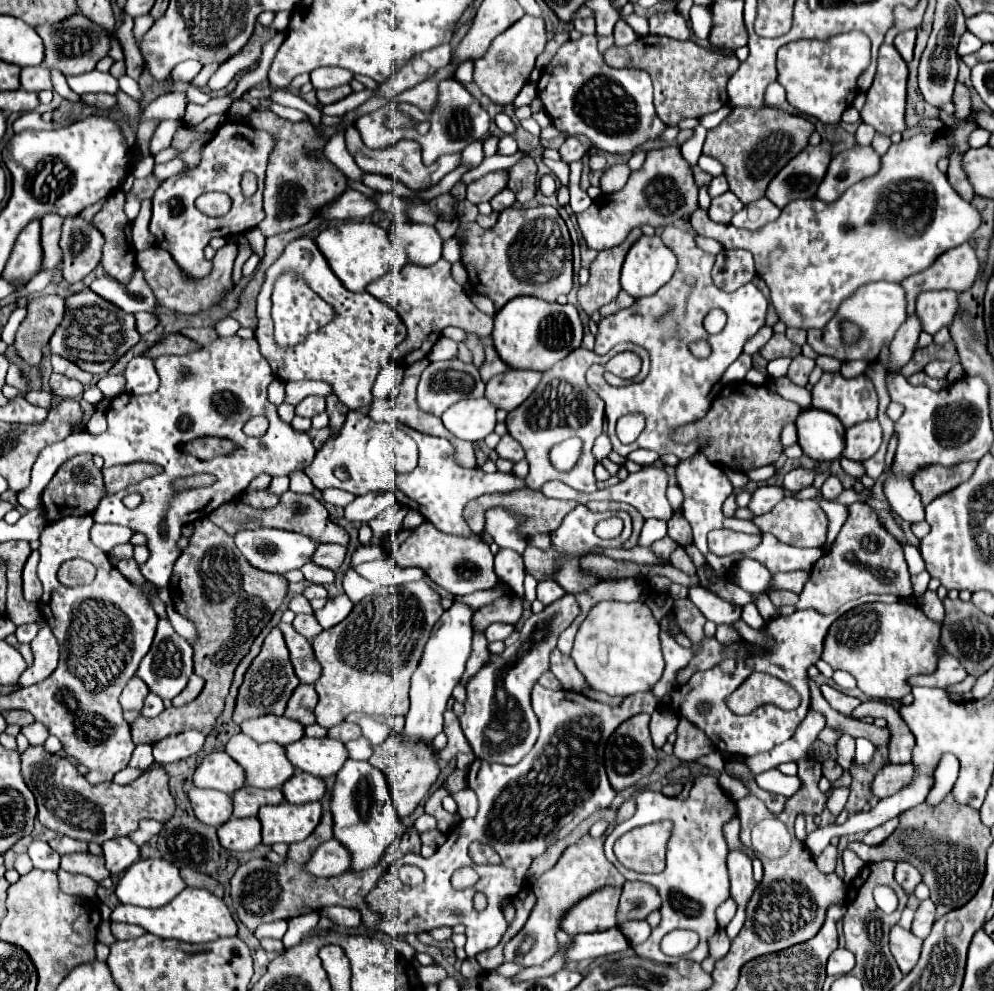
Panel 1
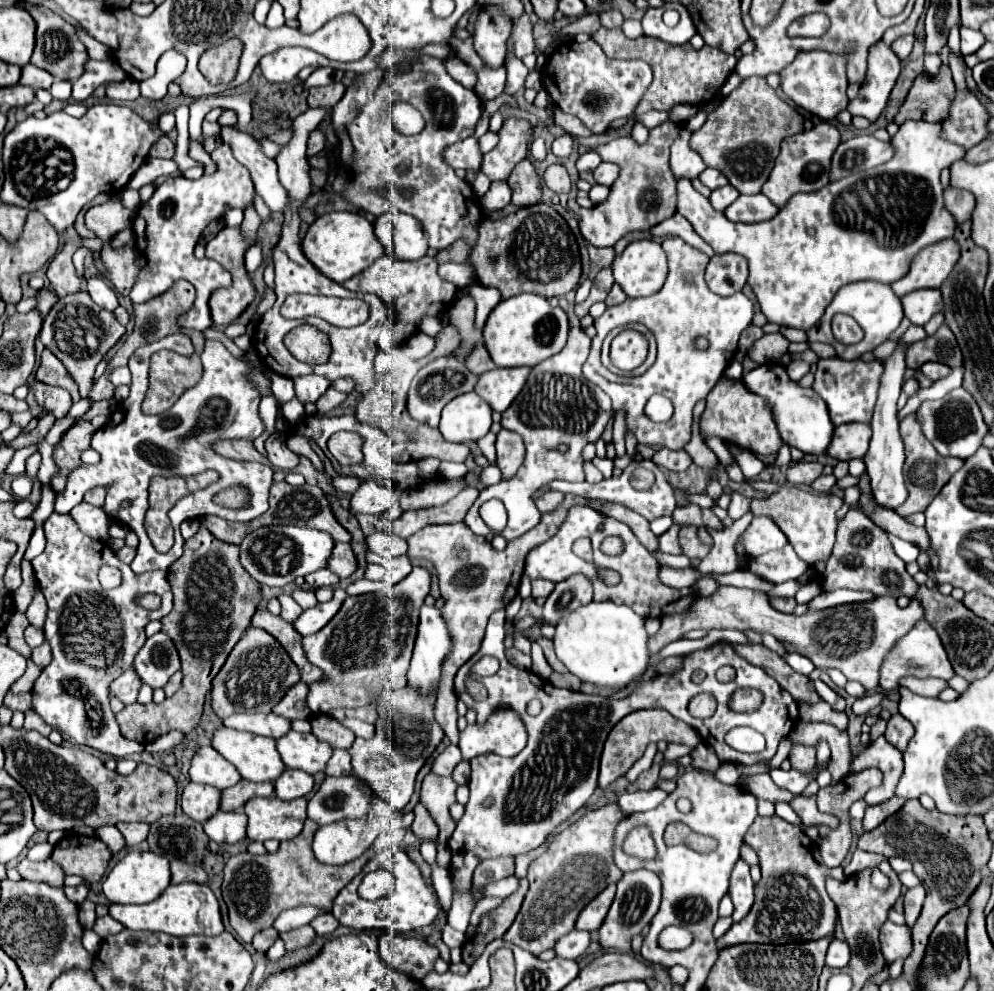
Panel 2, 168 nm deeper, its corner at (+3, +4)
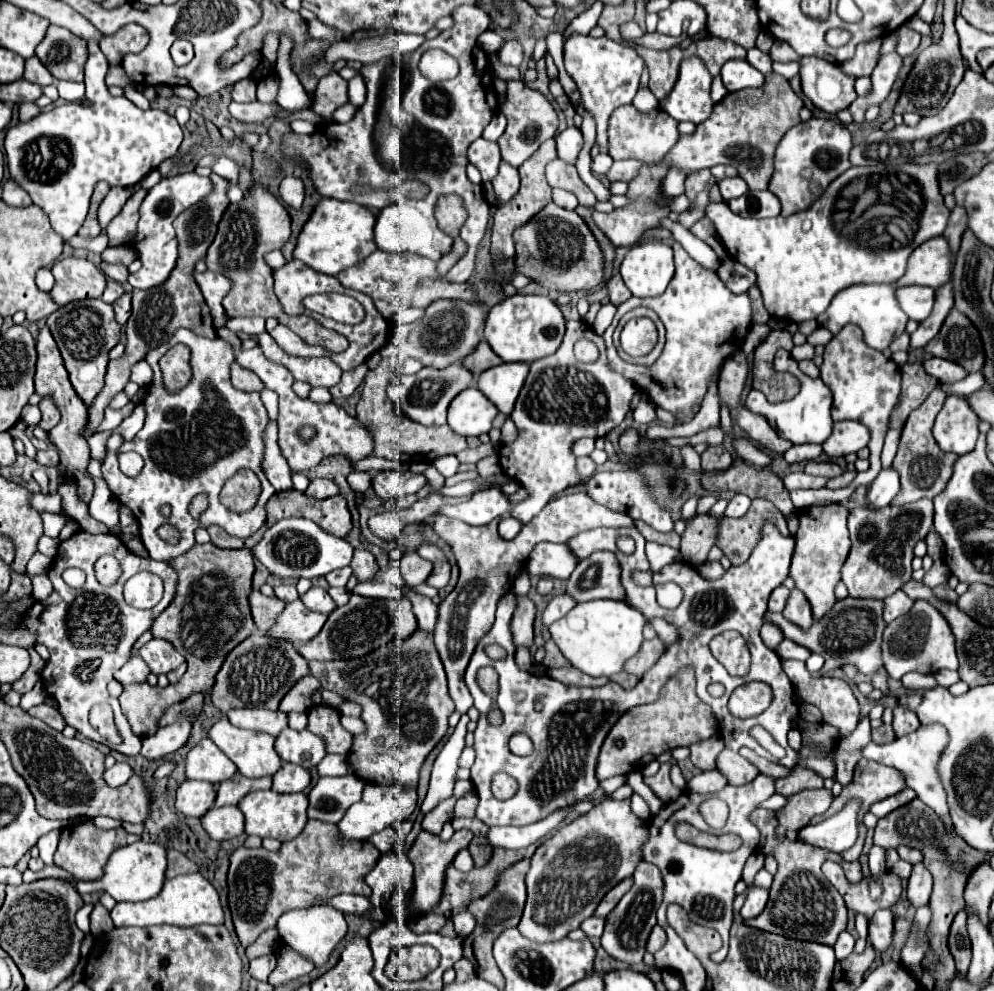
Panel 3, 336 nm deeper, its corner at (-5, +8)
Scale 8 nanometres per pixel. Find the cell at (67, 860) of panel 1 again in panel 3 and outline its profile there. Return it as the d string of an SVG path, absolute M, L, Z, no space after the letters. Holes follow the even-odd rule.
M92 821L88 823L78 823L78 825L72 825L72 827L66 827L62 829L60 833L60 841L58 841L58 849L54 853L54 863L56 867L44 867L42 871L34 873L34 871L24 871L24 883L34 883L38 879L62 879L62 881L70 881L70 883L76 883L76 881L94 881L98 877L102 877L102 867L106 863L106 859L110 857L110 853L118 847L124 847L124 845L130 845L130 843L136 843L140 841L140 835L130 835L128 831L124 831L122 827L118 829L98 829Z

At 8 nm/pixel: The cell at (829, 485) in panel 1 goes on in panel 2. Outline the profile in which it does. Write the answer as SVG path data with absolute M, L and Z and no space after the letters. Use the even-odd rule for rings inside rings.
M834 475L820 477L818 481L814 481L814 483L812 483L812 489L814 489L816 493L830 493L830 489L832 489L832 485L834 485L834 483L836 483Z

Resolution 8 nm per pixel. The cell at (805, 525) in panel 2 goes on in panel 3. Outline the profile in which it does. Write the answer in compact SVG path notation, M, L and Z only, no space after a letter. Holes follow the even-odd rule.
M840 503L826 507L806 507L800 511L800 529L796 531L796 547L790 563L790 577L796 587L806 595L814 621L822 619L838 601L834 589L840 581L840 569L850 551L850 537L846 529L848 509Z

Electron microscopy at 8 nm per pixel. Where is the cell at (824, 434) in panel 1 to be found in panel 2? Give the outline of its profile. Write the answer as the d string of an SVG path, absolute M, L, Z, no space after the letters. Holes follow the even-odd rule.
M780 363L760 365L752 371L748 371L742 381L756 395L762 395L762 397L768 395L768 399L772 403L772 411L774 411L774 421L778 423L778 431L780 431L780 437L784 443L800 449L802 453L810 453L810 455L826 453L826 447L830 445L832 433L834 433L834 423L830 421L828 407L818 395L814 395L812 389L798 387L786 375L784 365L780 365Z

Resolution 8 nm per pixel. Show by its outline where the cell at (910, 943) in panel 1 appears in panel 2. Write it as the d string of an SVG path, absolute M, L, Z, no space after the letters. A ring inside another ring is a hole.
M886 921L882 925L882 955L888 963L894 963L896 959L908 959L912 955L912 931L906 925L896 925L892 921Z

